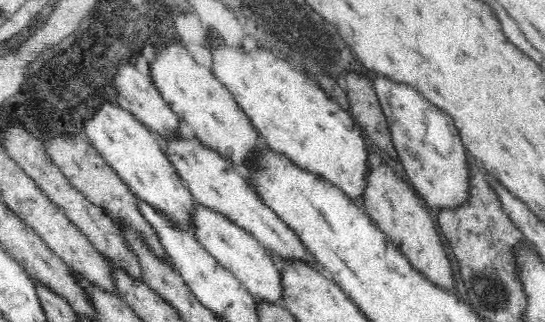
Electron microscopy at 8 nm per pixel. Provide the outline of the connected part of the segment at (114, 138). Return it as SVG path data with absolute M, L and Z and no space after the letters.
M108 101L93 107L88 119L82 121L82 131L99 155L129 187L136 200L142 201L160 216L164 216L174 230L195 233L194 217L199 204L178 175L174 164L167 158L166 150L155 134L122 105L114 105Z

